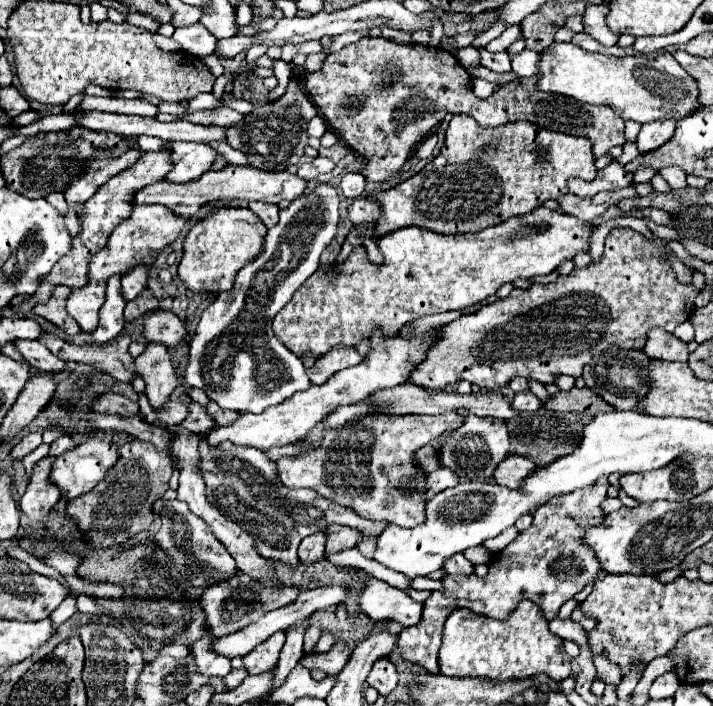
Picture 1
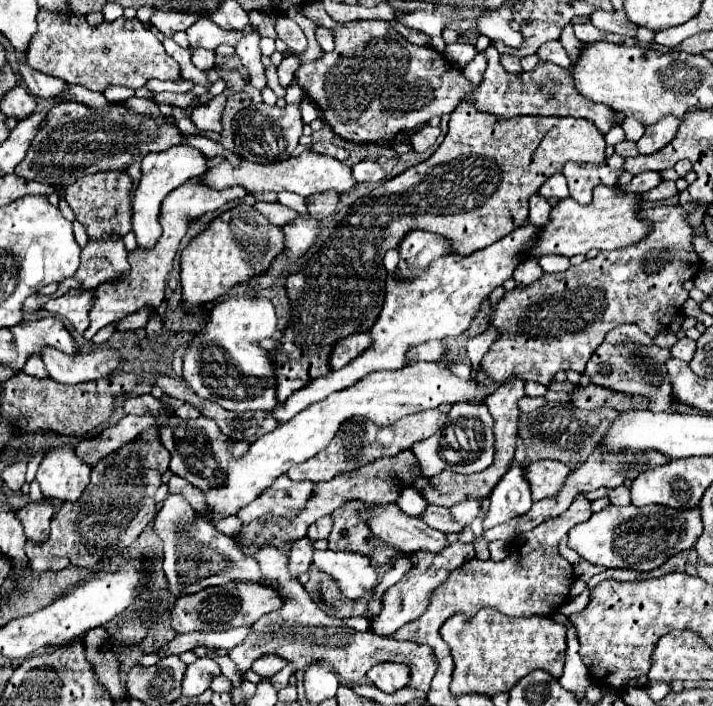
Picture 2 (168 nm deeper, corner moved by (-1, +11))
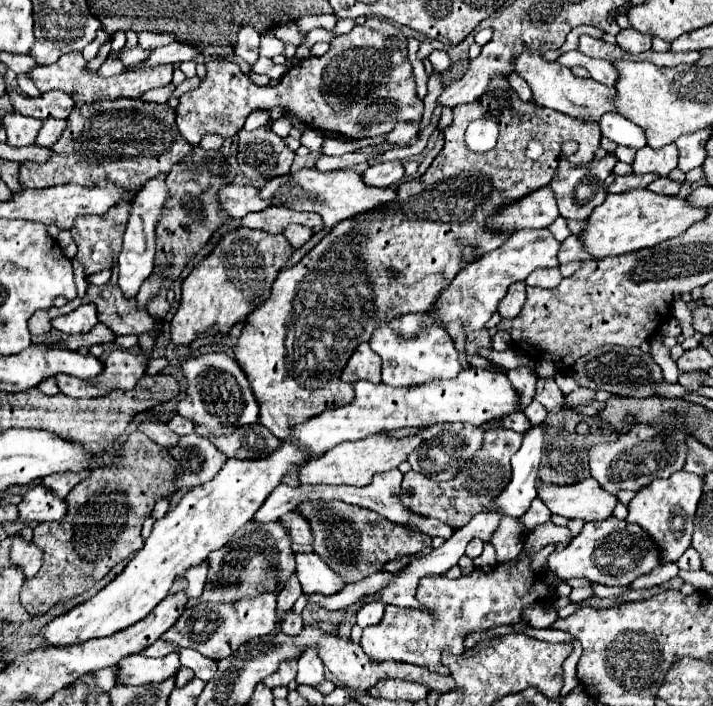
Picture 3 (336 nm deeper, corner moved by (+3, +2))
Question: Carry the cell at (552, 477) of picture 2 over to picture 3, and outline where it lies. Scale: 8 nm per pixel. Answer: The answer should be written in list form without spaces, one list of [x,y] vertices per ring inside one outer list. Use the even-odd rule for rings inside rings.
[[[586,478],[574,486],[542,484],[538,488],[538,498],[552,514],[582,518],[586,522],[608,518],[618,502],[618,498],[602,490],[594,478]]]

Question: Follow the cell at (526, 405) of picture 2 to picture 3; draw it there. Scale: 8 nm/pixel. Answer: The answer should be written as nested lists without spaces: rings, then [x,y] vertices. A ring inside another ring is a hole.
[[[514,412],[514,414],[508,414],[506,420],[504,420],[504,426],[506,428],[512,428],[516,432],[528,432],[532,426],[530,426],[530,420],[526,418],[524,412]]]

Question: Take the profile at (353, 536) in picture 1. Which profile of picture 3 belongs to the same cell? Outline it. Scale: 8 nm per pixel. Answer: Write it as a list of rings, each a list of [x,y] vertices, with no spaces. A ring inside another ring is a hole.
[[[288,512],[282,516],[282,520],[286,520],[292,542],[296,542],[296,544],[310,544],[312,542],[310,522],[306,522],[306,518],[300,518],[300,514],[296,514],[296,512]]]

